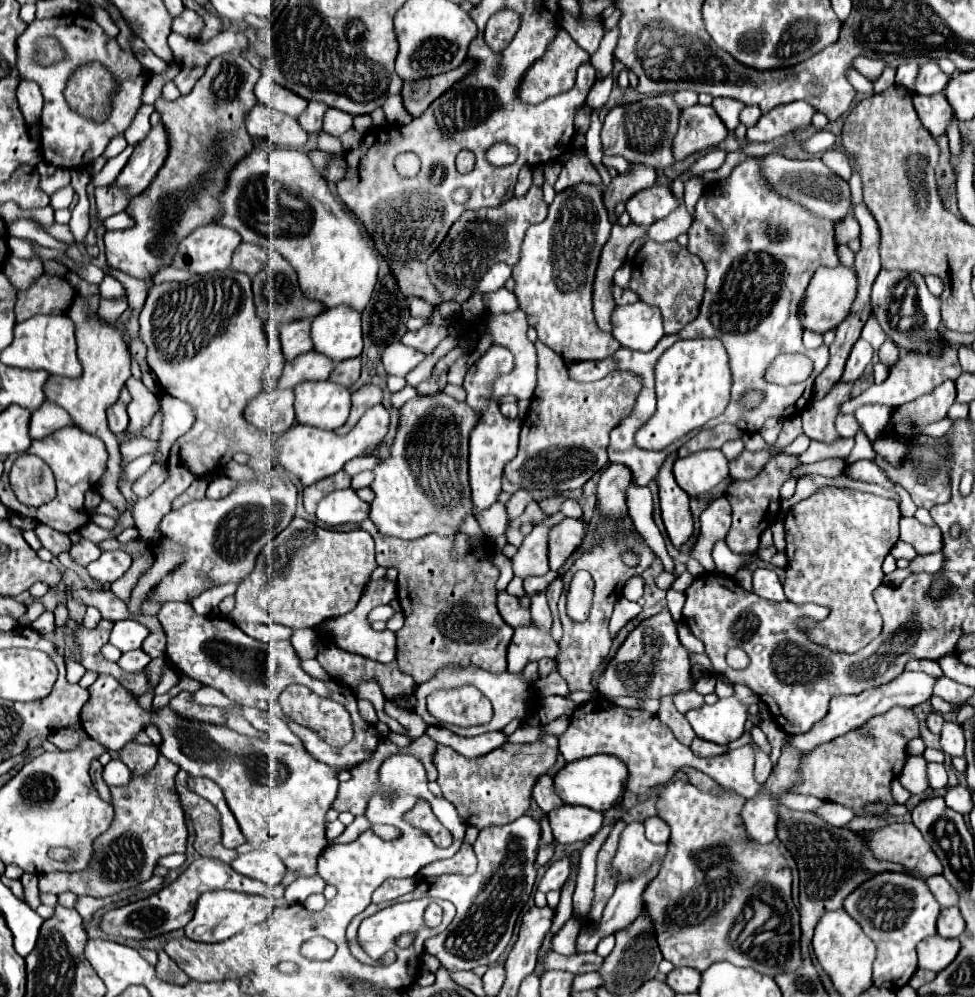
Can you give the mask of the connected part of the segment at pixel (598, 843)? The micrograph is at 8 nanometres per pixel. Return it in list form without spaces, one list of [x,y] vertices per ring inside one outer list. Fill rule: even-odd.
[[[613,818],[609,824],[605,824],[601,828],[601,832],[597,832],[597,836],[593,836],[585,848],[581,850],[581,868],[577,874],[577,886],[573,892],[573,912],[575,916],[581,920],[581,916],[585,916],[585,912],[589,912],[589,904],[593,900],[593,880],[595,880],[595,856],[599,852],[599,848],[603,846],[605,838],[609,836],[609,832],[613,830],[613,824],[617,822],[617,818]]]

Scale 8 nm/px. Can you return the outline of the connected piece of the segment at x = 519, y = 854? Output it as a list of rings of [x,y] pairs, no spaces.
[[[521,816],[503,828],[495,828],[493,832],[483,828],[473,844],[479,860],[473,876],[445,874],[439,878],[427,878],[427,896],[451,900],[457,908],[455,922],[449,924],[447,934],[439,934],[425,942],[425,950],[439,958],[441,966],[449,972],[473,970],[481,964],[489,966],[505,952],[511,942],[515,922],[535,886],[535,854],[539,848],[539,836],[541,828],[531,816]]]

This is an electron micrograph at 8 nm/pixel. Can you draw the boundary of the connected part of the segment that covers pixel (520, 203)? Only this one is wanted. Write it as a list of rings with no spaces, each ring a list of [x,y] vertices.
[[[537,186],[523,198],[511,198],[503,206],[497,208],[481,208],[481,210],[465,210],[461,218],[451,226],[449,234],[441,242],[441,246],[427,258],[427,276],[437,288],[437,292],[451,292],[449,300],[465,302],[487,268],[503,258],[509,266],[513,266],[521,256],[521,246],[525,232],[531,224],[543,222],[547,216],[547,204],[543,202],[543,192]]]

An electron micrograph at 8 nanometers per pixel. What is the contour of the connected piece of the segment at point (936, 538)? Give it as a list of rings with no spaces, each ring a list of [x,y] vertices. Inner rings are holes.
[[[902,517],[899,528],[900,539],[915,546],[919,554],[931,554],[941,550],[941,530],[937,526],[925,526],[914,517]]]

